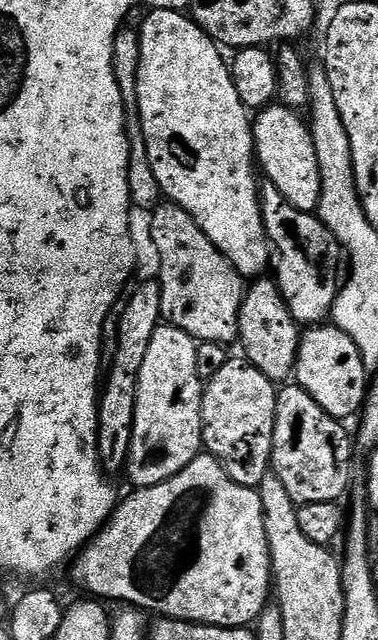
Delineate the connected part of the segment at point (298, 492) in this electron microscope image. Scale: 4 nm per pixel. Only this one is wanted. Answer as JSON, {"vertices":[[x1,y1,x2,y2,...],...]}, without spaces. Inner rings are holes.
{"vertices":[[287,384,282,387,275,395,275,427,273,428,273,448,271,449,271,464,273,472,281,480,281,484,285,484,286,491,289,496,293,496,293,500,299,506,305,504,321,504,322,502,339,502,342,494,346,492,347,485,351,482,351,442,353,446,353,438,347,435,347,430,340,419,329,416,321,408,321,404,317,404,317,400,313,400,313,396,309,396,309,392,305,392,298,384]]}

